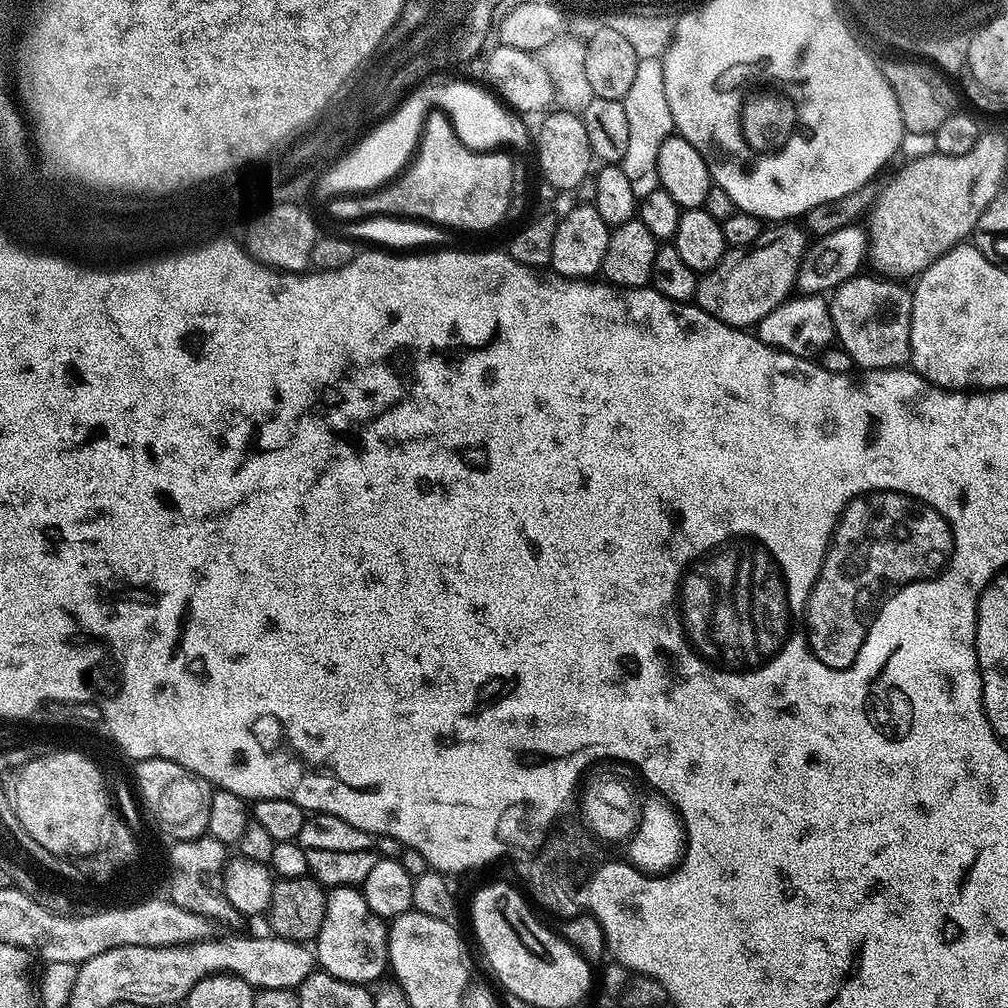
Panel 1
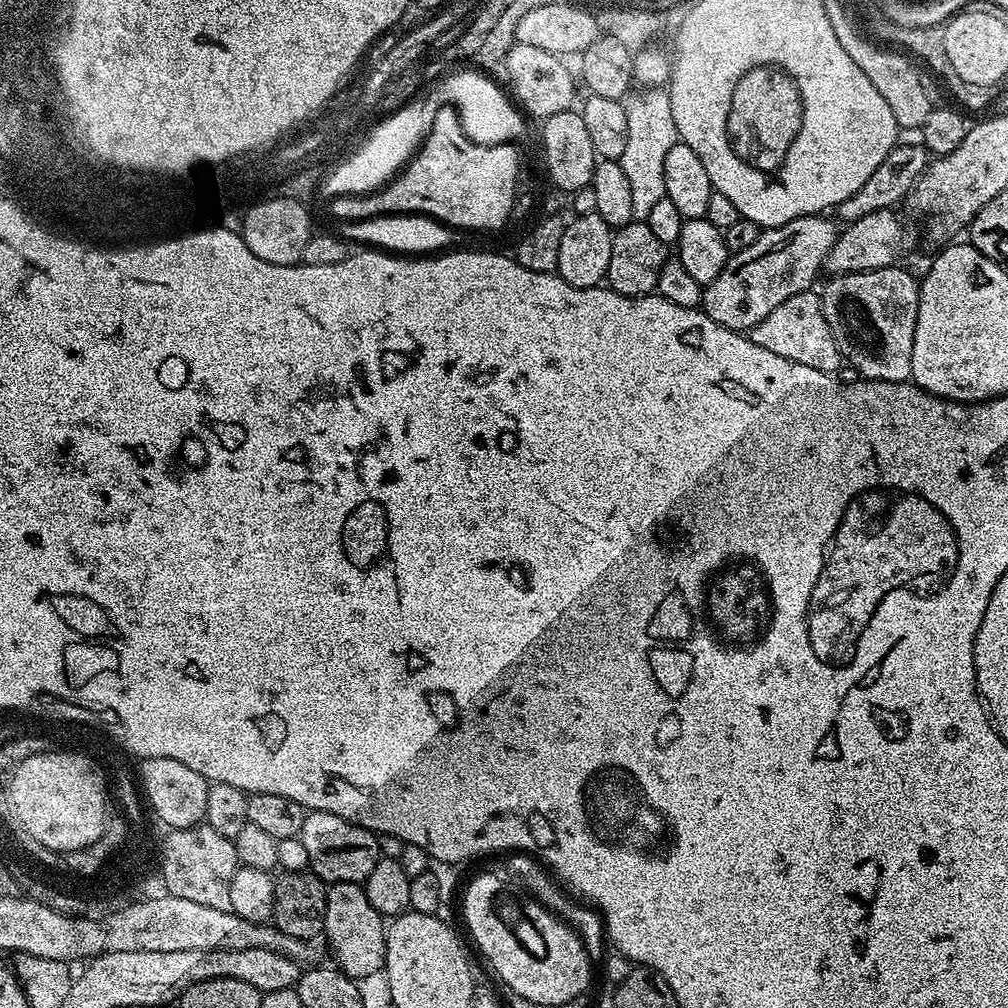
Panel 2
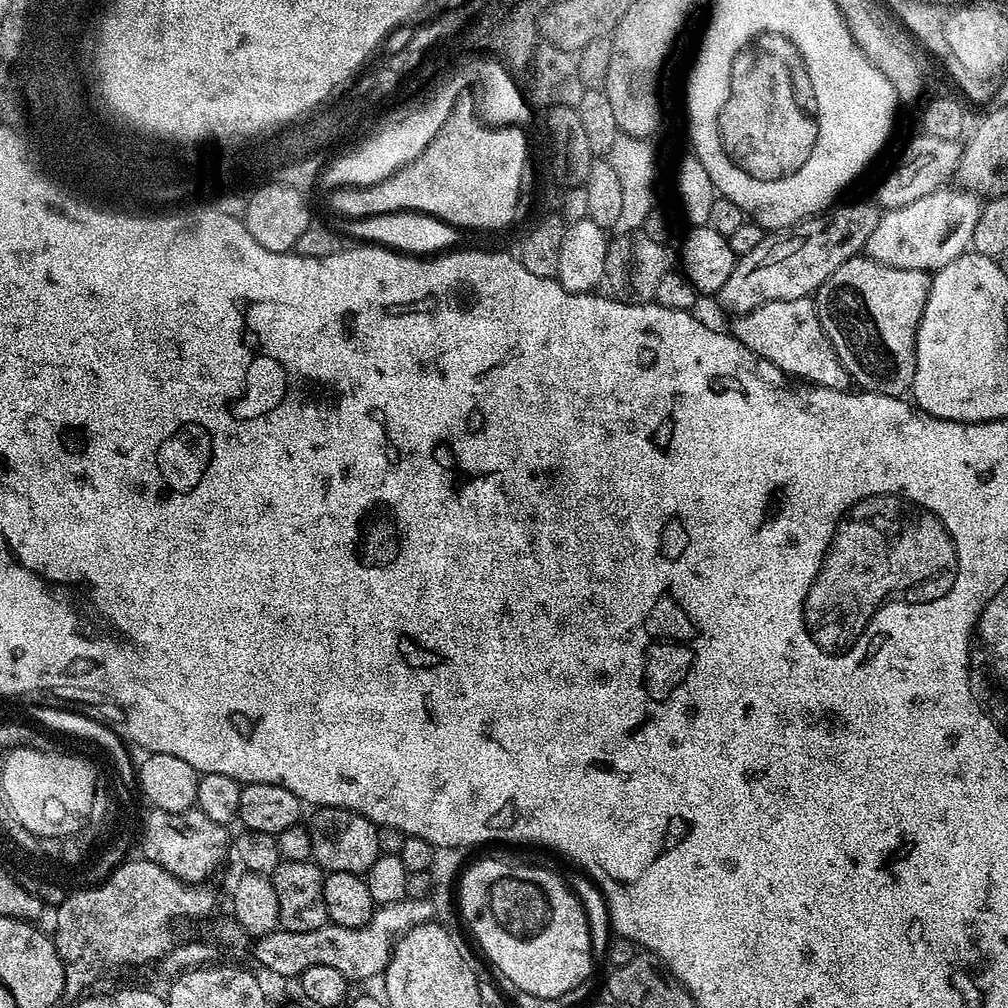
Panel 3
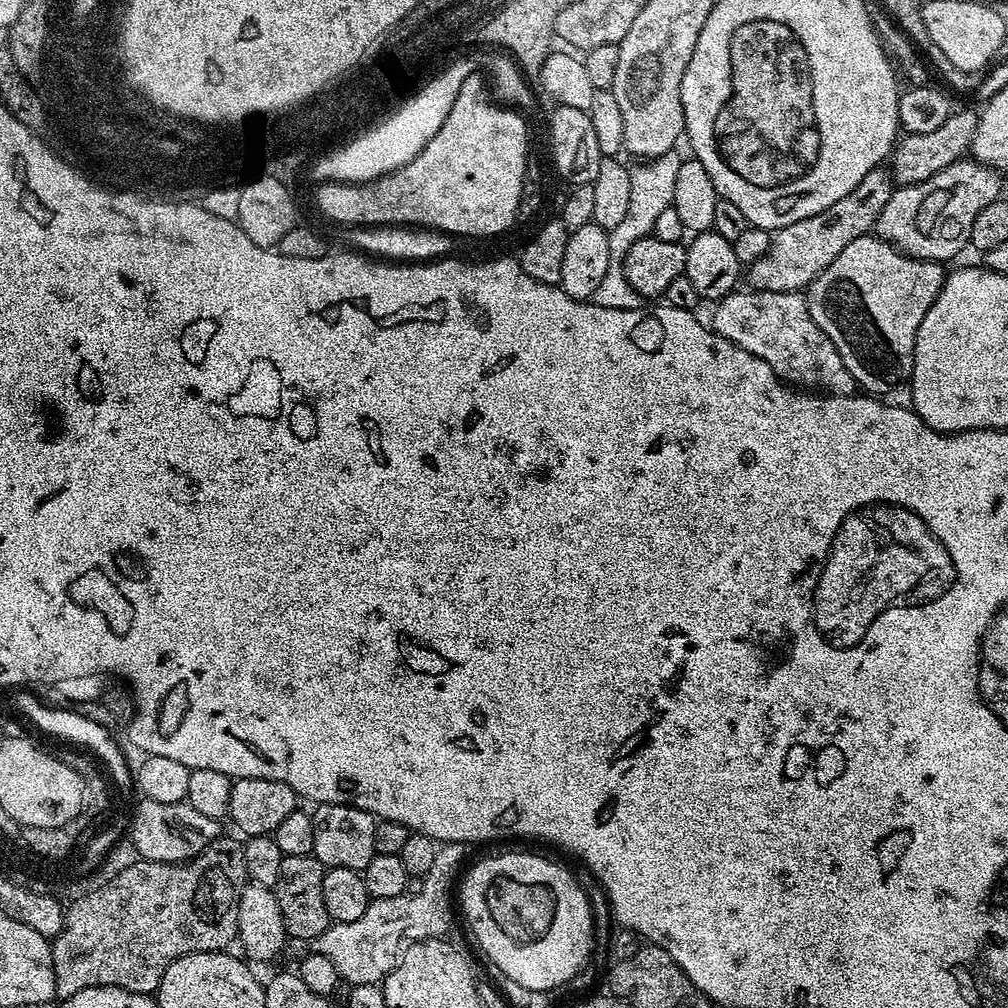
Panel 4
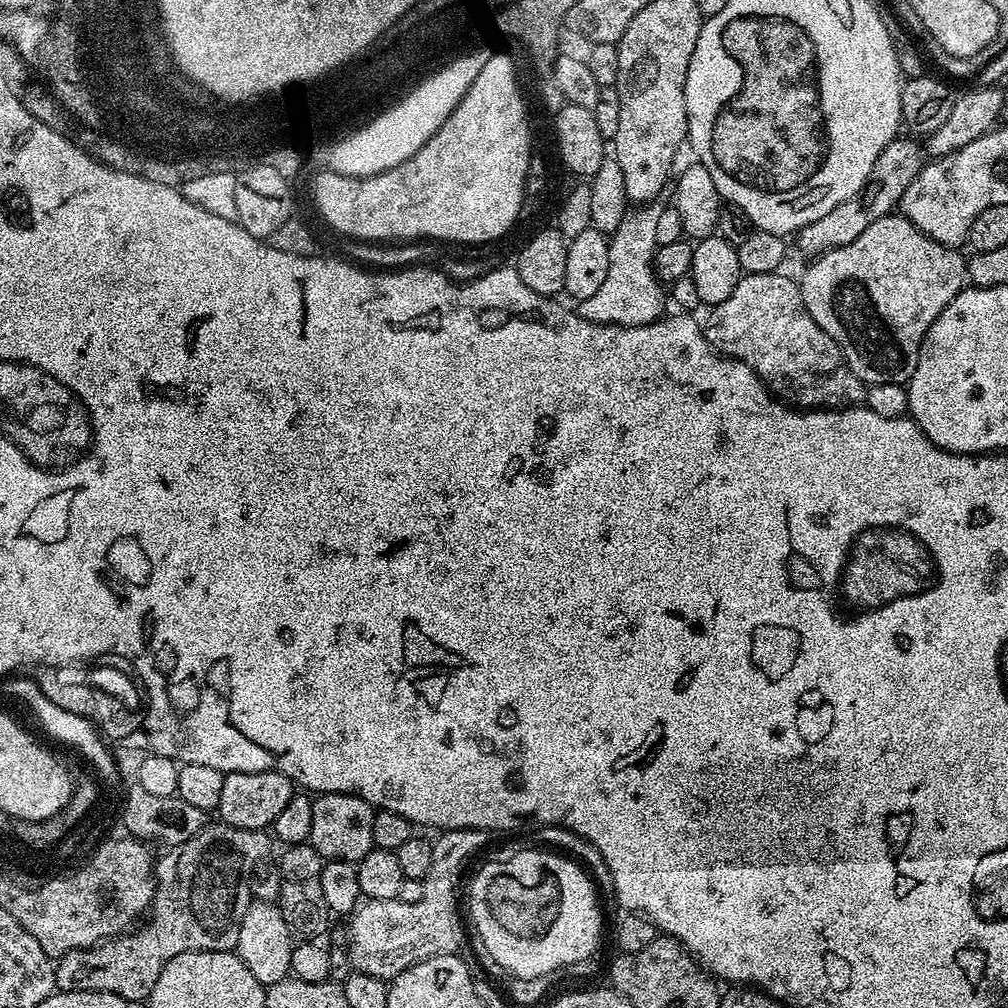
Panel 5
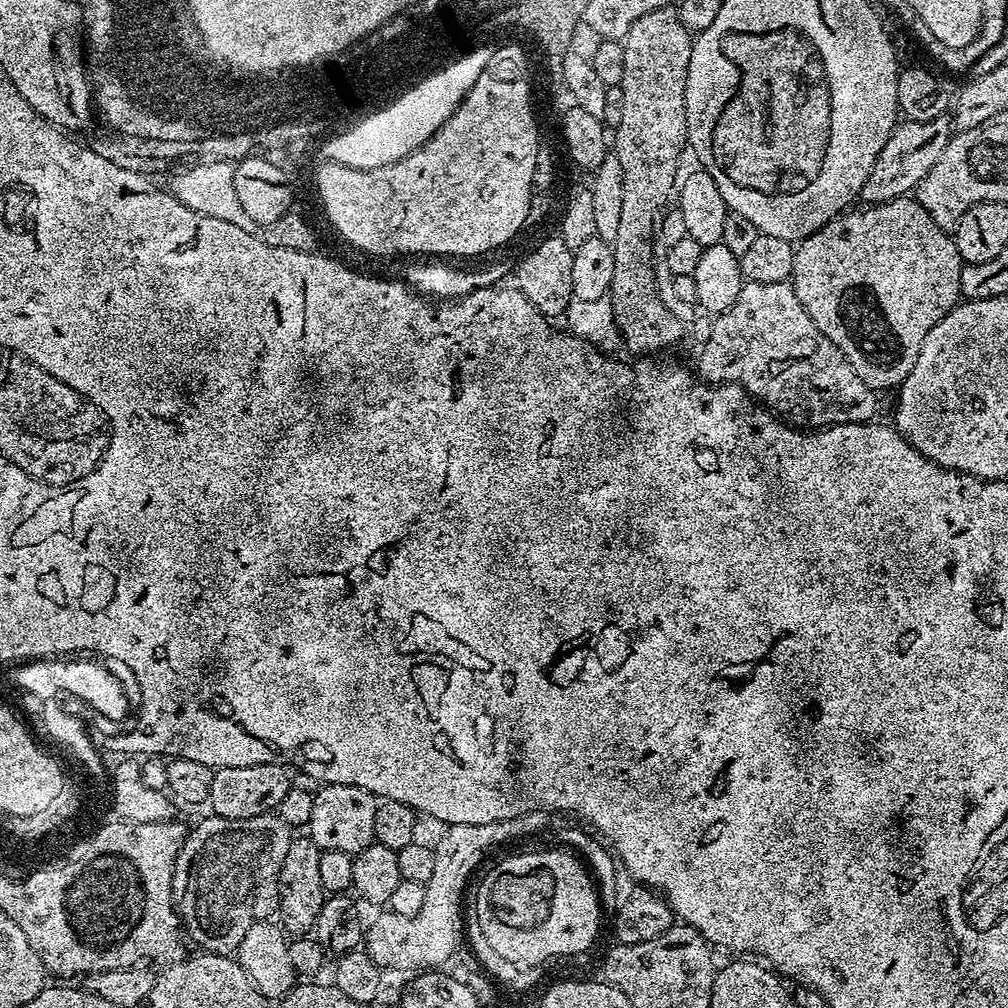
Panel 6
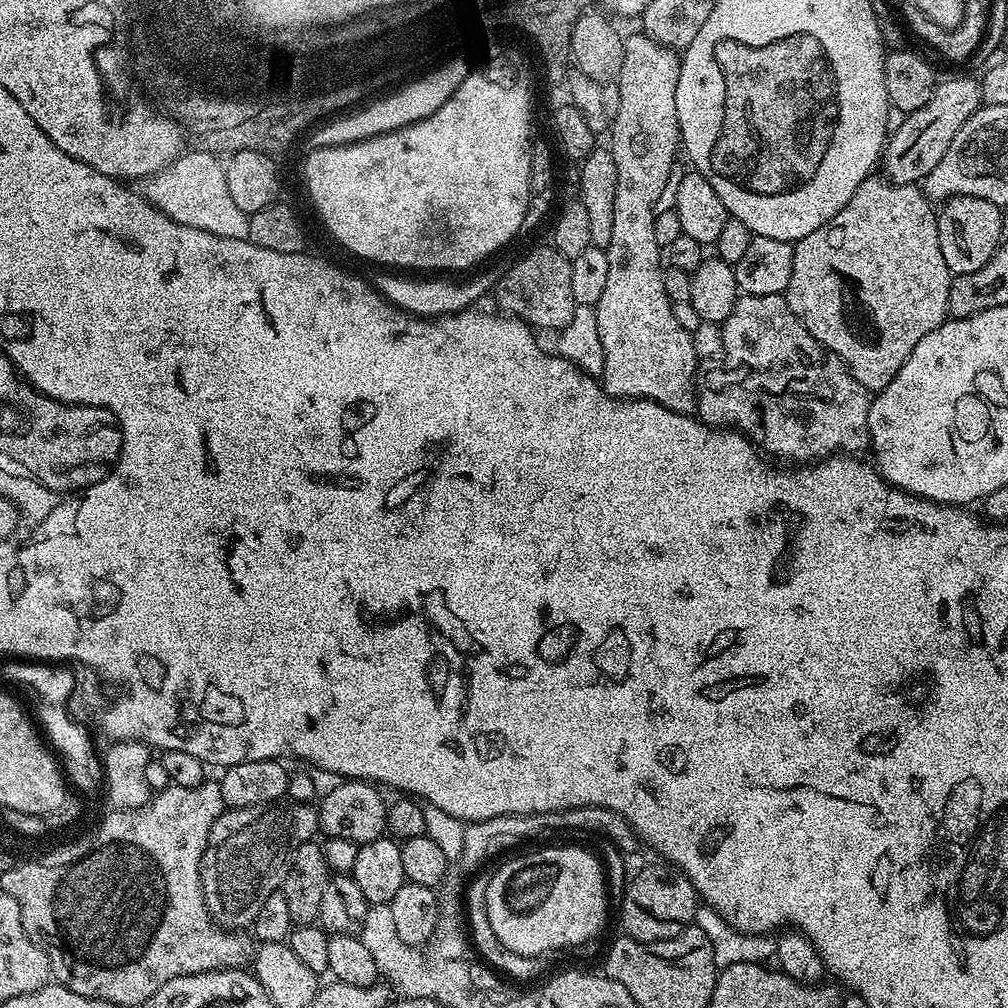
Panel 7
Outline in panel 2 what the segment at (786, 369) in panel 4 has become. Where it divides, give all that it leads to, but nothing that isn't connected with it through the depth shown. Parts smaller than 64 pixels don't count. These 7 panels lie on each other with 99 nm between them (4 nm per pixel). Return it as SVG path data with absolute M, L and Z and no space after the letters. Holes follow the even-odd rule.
M816 290L799 292L786 298L782 306L770 310L770 314L766 314L766 318L758 322L758 326L750 329L752 341L774 354L779 354L781 358L790 358L790 362L802 362L802 366L810 366L814 370L839 373L842 357L838 342L834 342L834 334L830 334L820 298L821 293Z

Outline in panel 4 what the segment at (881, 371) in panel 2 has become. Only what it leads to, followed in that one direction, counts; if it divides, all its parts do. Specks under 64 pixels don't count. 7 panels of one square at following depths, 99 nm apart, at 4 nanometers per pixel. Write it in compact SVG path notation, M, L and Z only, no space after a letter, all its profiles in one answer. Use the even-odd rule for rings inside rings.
M876 234L859 236L826 270L817 274L816 279L806 289L808 309L818 322L818 326L834 342L846 370L856 380L857 385L868 394L884 394L891 388L907 381L912 375L916 357L916 339L922 326L922 318L938 298L946 279L946 268L943 263L934 260L917 260L897 250L887 240Z

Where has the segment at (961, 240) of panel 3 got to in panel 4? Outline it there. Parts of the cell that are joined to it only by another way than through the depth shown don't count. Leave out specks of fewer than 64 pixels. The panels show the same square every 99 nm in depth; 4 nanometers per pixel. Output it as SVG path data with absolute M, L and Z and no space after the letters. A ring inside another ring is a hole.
M972 158L957 160L921 184L897 187L876 220L875 231L899 251L917 260L948 262L970 244L970 230L978 210L1001 199L1001 173Z

